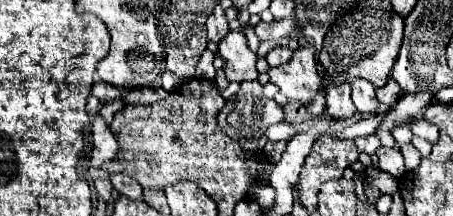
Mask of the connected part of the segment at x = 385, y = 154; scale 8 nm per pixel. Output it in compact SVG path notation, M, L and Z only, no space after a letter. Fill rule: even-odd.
M381 146L375 154L377 154L377 166L379 166L383 172L387 172L387 174L391 174L391 176L395 176L395 178L399 178L399 176L405 172L403 156L401 156L399 150L383 148L383 146Z

